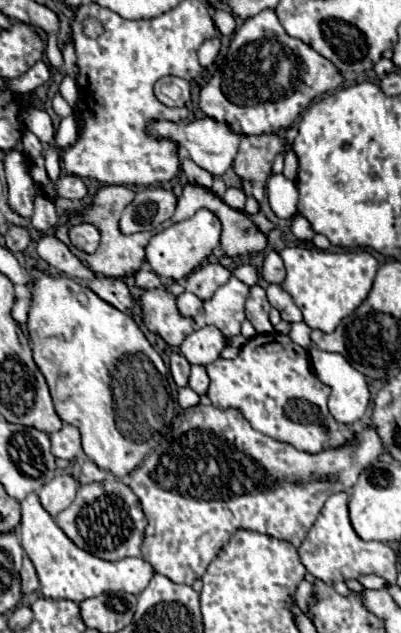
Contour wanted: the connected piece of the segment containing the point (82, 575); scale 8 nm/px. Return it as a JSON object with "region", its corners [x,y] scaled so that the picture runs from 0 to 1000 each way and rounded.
{"region":[[[72,780],[52,793],[52,863],[87,891],[87,900],[102,916],[102,935],[112,945],[162,945],[182,951],[207,951],[227,942],[247,942],[257,935],[317,935],[347,938],[372,916],[382,913],[382,897],[357,882],[307,882],[292,888],[247,885],[222,872],[192,866],[162,840],[137,828],[122,809],[102,799],[92,780]]]}

